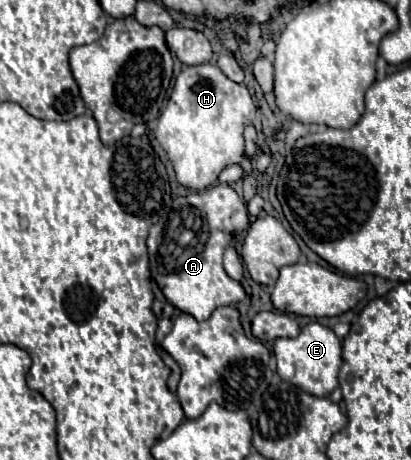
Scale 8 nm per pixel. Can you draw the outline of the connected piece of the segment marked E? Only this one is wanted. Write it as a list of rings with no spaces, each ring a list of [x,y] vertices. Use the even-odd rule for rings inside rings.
[[[319,322],[307,324],[297,338],[279,338],[273,346],[273,354],[277,360],[277,374],[297,388],[313,394],[313,396],[329,396],[339,386],[339,370],[341,370],[341,340],[335,332]]]

